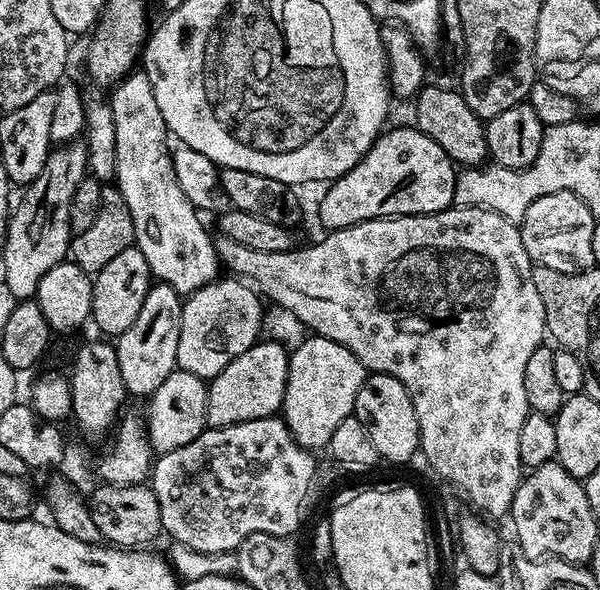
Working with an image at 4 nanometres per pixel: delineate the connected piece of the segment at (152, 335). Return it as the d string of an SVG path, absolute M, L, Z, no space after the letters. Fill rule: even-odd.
M155 282L148 289L148 297L144 297L144 305L140 305L140 313L136 321L124 329L124 333L117 336L116 346L118 349L118 360L120 361L120 377L124 377L124 385L131 396L143 395L149 397L154 394L160 385L164 385L164 377L168 377L178 365L176 361L176 345L180 341L180 317L182 316L183 296L172 289L172 285Z

